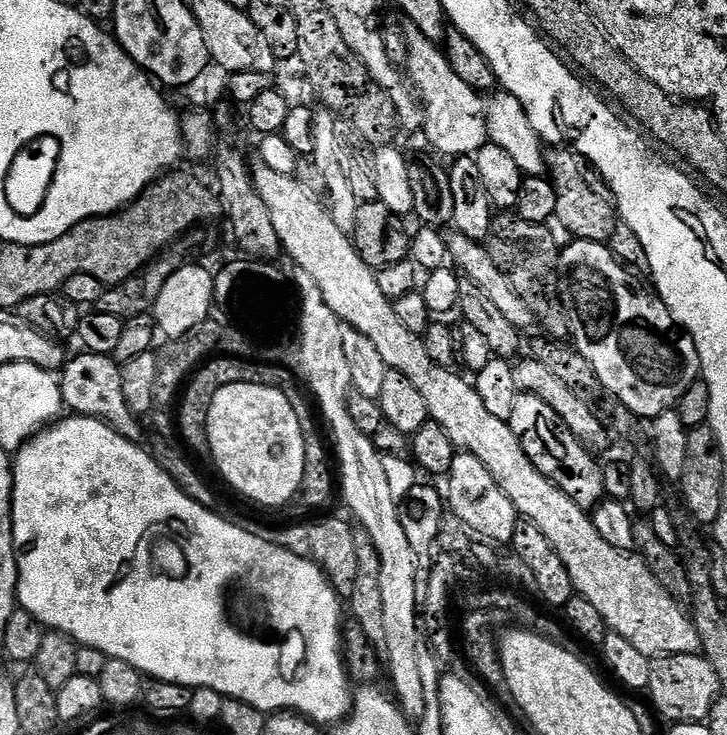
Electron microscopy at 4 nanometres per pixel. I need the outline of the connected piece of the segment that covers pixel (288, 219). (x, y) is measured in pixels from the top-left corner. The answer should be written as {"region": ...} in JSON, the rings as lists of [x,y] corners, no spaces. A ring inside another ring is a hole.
{"region":[[[262,162],[253,163],[251,170],[254,186],[258,194],[262,194],[262,202],[266,202],[266,210],[270,210],[274,230],[278,230],[283,255],[289,256],[297,264],[295,267],[299,271],[310,274],[310,278],[318,282],[318,290],[322,290],[322,298],[326,306],[330,306],[330,310],[334,310],[334,314],[338,314],[340,321],[347,327],[358,330],[358,334],[362,334],[374,344],[378,354],[382,354],[382,362],[386,362],[389,370],[402,374],[414,384],[418,394],[422,394],[422,399],[426,402],[431,423],[442,426],[442,430],[446,432],[452,445],[460,452],[469,452],[471,456],[478,458],[478,462],[482,462],[482,466],[486,466],[486,470],[494,474],[494,482],[498,482],[506,498],[514,502],[517,513],[527,523],[542,530],[550,546],[554,546],[558,558],[566,562],[566,570],[570,570],[570,578],[574,582],[577,593],[584,596],[586,602],[593,604],[602,613],[602,618],[606,618],[609,629],[622,634],[626,642],[631,642],[636,649],[642,650],[642,654],[646,654],[649,658],[699,653],[702,648],[700,635],[685,605],[671,596],[662,586],[662,582],[658,582],[658,578],[654,578],[643,556],[635,551],[618,550],[610,546],[610,542],[602,539],[602,534],[594,530],[591,515],[585,509],[579,508],[559,486],[547,480],[532,465],[530,458],[526,458],[526,450],[522,450],[507,420],[494,418],[494,414],[486,410],[482,398],[478,398],[475,387],[469,381],[467,384],[456,373],[456,370],[438,366],[438,362],[434,362],[434,358],[426,354],[423,339],[410,334],[410,330],[406,330],[406,326],[398,322],[398,314],[394,314],[392,309],[393,301],[388,300],[386,294],[382,294],[382,289],[378,287],[376,272],[356,252],[353,237],[347,232],[338,230],[327,207],[321,201],[310,198],[310,194],[306,194],[306,190],[298,186],[295,175],[278,174],[276,170],[270,170],[270,166]]]}

